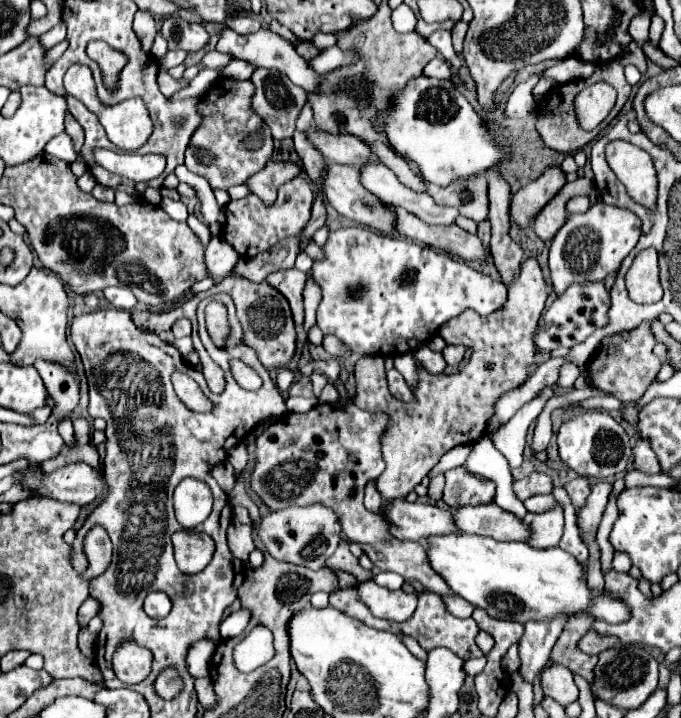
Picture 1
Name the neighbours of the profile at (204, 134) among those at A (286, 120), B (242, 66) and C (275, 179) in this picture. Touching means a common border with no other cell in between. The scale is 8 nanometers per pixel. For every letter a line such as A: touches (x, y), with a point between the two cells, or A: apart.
A: touches (258, 112)
B: touches (234, 77)
C: touches (258, 171)

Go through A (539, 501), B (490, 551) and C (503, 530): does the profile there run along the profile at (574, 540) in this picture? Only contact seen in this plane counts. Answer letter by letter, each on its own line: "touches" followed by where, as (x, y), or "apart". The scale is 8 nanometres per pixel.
A: touches (554, 498)
B: touches (570, 553)
C: apart

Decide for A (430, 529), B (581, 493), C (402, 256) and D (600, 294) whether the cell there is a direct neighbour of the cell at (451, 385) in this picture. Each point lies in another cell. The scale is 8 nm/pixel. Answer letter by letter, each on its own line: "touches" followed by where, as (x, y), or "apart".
A: touches (394, 499)
B: apart
C: touches (476, 311)
D: touches (533, 338)

